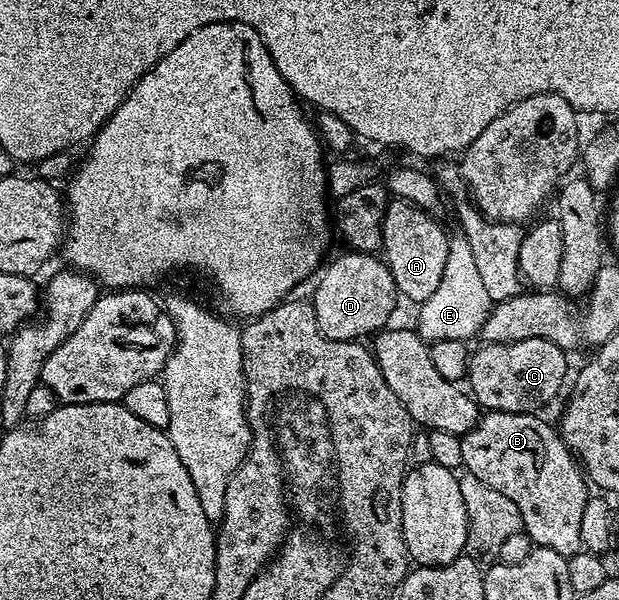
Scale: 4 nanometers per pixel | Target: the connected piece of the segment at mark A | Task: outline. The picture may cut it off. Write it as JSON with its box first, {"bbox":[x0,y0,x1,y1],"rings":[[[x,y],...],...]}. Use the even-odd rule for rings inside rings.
{"bbox":[382,198,451,306],"rings":[[[402,198],[392,199],[383,216],[382,259],[392,272],[398,295],[404,301],[412,300],[415,306],[437,291],[437,286],[441,286],[441,274],[445,274],[445,258],[449,258],[451,241],[448,229],[443,229],[439,223],[436,217]]]}

